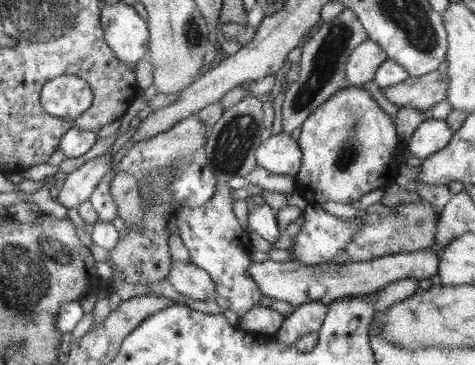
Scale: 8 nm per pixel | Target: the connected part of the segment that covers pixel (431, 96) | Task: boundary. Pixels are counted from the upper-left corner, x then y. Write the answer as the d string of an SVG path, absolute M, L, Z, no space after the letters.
M435 70L419 77L408 75L405 81L381 91L397 107L411 106L424 112L447 100L449 80L447 74Z

